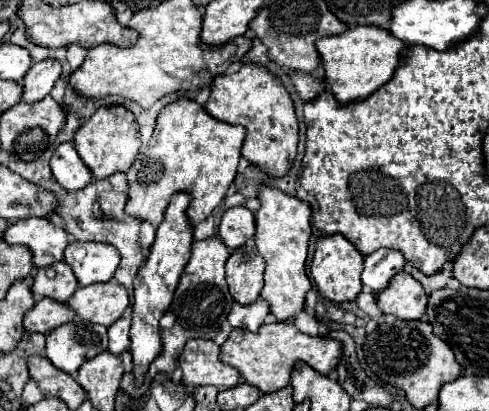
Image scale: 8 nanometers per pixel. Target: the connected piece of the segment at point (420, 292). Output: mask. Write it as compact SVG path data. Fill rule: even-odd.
M400 272L392 278L392 284L380 294L378 308L384 314L392 314L400 320L420 320L426 314L426 292L410 274Z

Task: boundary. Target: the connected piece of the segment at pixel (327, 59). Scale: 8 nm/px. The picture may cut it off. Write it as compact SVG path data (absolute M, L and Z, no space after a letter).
M356 26L342 34L320 38L316 48L320 52L322 68L326 74L324 78L330 84L330 90L340 102L352 102L368 98L394 76L394 70L404 60L402 54L406 50L406 42L380 26Z

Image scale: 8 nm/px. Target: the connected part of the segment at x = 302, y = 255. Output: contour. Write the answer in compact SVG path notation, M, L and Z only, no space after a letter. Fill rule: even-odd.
M262 184L258 190L258 200L260 200L260 208L256 212L256 248L262 254L266 268L264 268L264 288L262 288L262 298L270 304L270 312L280 320L290 320L294 318L302 308L304 308L304 294L310 290L310 280L306 276L306 252L308 252L308 236L310 236L310 216L312 210L308 206L308 202L302 202L294 196L288 196L286 192Z

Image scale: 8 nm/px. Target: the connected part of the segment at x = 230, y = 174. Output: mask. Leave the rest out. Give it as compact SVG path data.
M180 98L164 106L158 114L154 136L140 150L136 162L126 172L130 184L126 212L138 220L152 222L156 228L164 218L170 196L176 192L188 192L192 194L188 218L194 224L208 218L224 200L230 184L236 178L244 136L246 130L242 126L218 122L194 100Z

